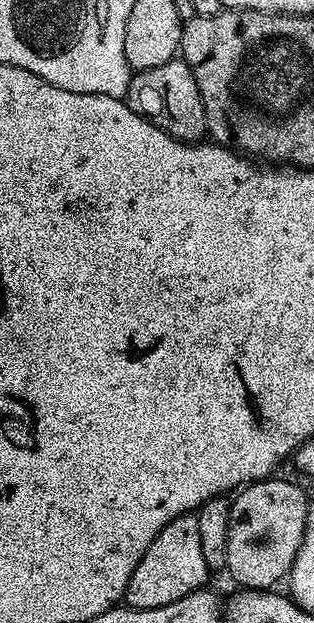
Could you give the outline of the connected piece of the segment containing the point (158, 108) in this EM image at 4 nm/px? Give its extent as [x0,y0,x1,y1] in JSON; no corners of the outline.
[125,58,207,143]

